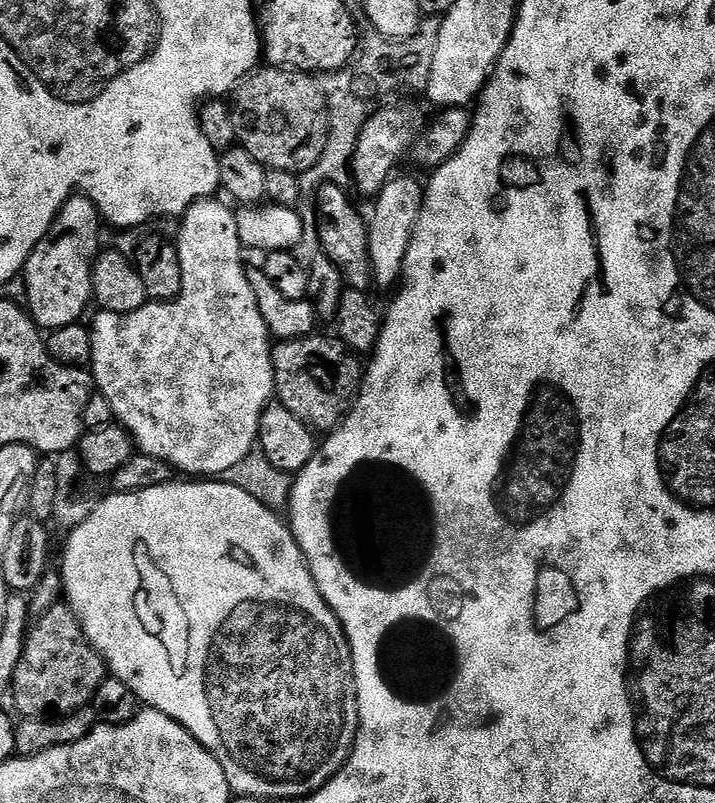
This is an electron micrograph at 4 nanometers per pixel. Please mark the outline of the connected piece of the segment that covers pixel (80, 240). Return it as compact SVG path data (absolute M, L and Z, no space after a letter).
M74 194L60 207L48 235L30 254L24 265L22 281L28 287L27 311L41 329L75 324L87 310L88 303L93 303L92 269L102 251L100 224L102 217L96 203L89 196Z

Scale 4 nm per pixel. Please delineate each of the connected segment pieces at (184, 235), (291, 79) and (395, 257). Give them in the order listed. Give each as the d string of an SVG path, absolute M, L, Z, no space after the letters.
M205 198L189 206L181 222L180 234L176 237L179 260L184 271L184 285L177 300L167 302L149 302L133 312L97 311L96 321L90 324L92 329L92 363L90 371L99 395L110 402L110 410L114 410L120 427L132 435L132 443L143 455L150 458L162 458L177 473L185 472L188 478L220 478L226 470L242 462L252 448L257 447L260 435L260 419L264 409L273 403L276 391L274 366L272 365L273 337L268 331L268 323L262 318L262 310L258 310L258 302L254 298L254 290L248 281L249 269L244 268L244 260L240 257L242 245L237 236L237 213L232 213L216 198Z
M264 66L235 89L234 115L239 143L268 170L286 169L301 174L322 157L326 147L324 100L316 84L309 80L311 74Z
M397 174L388 181L386 187L381 190L380 195L375 197L376 213L367 221L369 234L369 254L372 263L372 278L377 288L395 289L401 283L404 275L404 263L406 262L406 250L410 250L410 238L416 229L416 223L420 217L420 211L424 205L424 189L423 183L419 184L412 176L403 176Z

